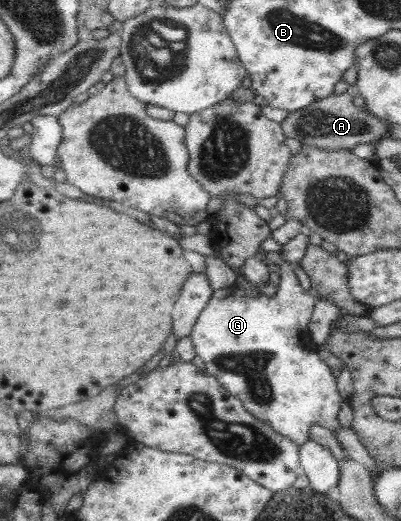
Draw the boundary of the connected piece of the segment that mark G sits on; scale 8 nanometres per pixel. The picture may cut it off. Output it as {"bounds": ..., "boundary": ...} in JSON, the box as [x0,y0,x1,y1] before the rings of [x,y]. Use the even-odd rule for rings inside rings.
{"bounds":[191,251,344,446],"boundary":[[[271,251],[264,257],[286,273],[279,275],[281,282],[273,297],[267,298],[261,290],[249,290],[249,286],[229,286],[228,289],[217,290],[200,314],[191,337],[207,372],[217,377],[231,394],[240,398],[251,414],[268,422],[278,433],[301,446],[311,440],[313,424],[321,424],[333,432],[341,428],[337,416],[344,401],[337,390],[337,377],[333,376],[331,367],[321,360],[319,346],[313,342],[308,330],[317,296],[301,288],[301,282],[293,271],[295,266],[284,261],[280,254]]]}

